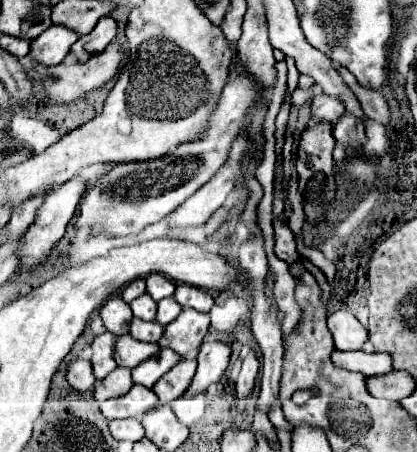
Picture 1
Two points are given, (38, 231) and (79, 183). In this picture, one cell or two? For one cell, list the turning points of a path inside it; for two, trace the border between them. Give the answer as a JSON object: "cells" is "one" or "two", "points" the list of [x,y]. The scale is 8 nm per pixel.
{"cells":"one","points":[[46,235]]}

